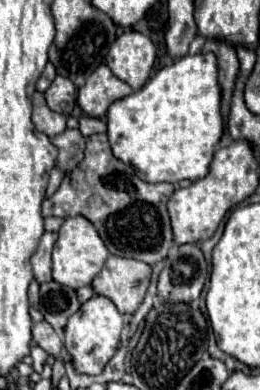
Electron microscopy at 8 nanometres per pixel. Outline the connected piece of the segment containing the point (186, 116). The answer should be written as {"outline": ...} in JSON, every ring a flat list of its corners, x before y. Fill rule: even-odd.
{"outline":[[213,52,193,54,175,60,171,66,161,68,141,90,117,100,107,112,107,134,113,154,131,164,147,182,181,182,199,180,209,174,213,154,223,138,223,114,221,114,221,86,217,80,217,56]]}

